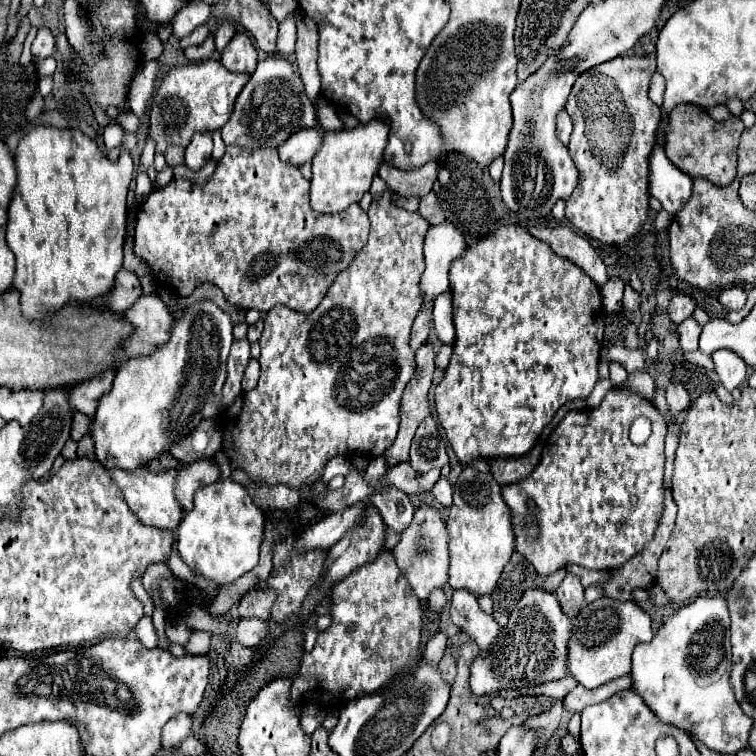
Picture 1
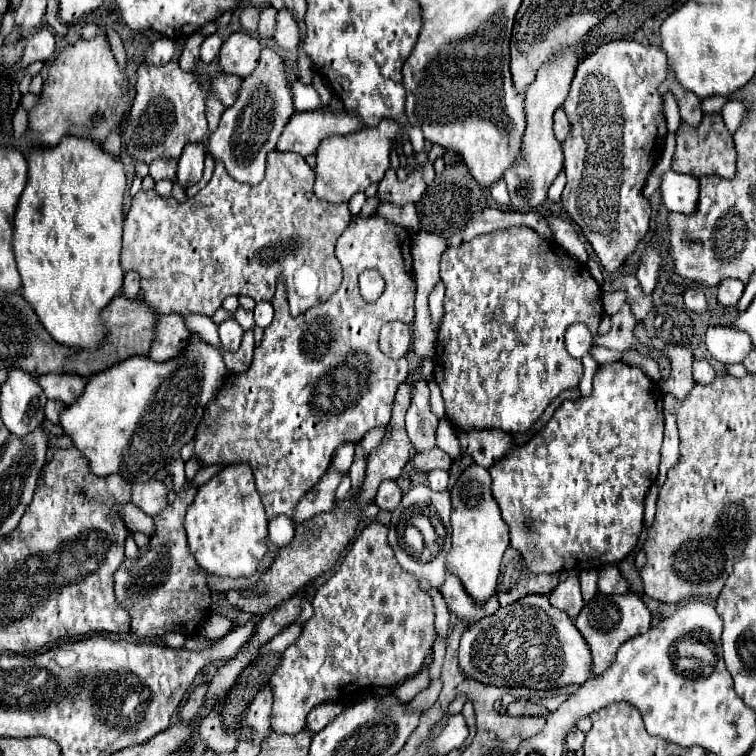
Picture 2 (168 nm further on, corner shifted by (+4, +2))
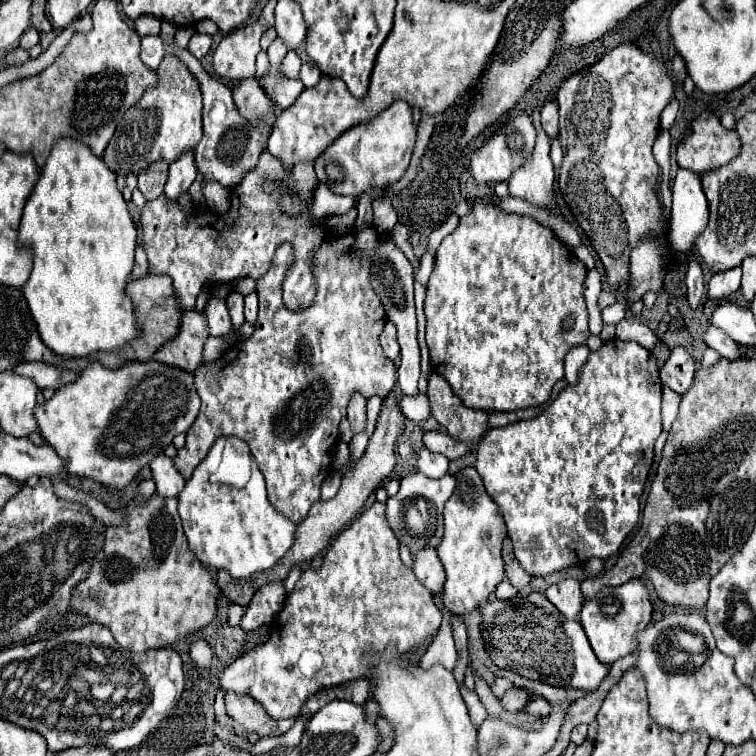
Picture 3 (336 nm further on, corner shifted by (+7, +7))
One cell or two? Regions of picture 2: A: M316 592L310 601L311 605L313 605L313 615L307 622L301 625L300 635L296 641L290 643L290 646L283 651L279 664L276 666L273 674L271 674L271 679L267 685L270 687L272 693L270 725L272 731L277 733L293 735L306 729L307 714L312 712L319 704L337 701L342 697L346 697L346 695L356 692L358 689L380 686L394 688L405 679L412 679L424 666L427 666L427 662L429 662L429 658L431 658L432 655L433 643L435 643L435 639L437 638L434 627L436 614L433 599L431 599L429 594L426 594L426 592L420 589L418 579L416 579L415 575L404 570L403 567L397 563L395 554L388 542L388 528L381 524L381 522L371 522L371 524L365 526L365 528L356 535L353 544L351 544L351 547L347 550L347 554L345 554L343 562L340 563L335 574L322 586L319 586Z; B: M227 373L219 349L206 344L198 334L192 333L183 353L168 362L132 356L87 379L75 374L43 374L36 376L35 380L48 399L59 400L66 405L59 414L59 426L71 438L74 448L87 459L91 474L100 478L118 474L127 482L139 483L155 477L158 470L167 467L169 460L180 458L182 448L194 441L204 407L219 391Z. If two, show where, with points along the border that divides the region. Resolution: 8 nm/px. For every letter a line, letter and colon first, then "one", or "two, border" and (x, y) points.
A: one
B: two, border (86, 379), (82, 391), (72, 402), (66, 405)

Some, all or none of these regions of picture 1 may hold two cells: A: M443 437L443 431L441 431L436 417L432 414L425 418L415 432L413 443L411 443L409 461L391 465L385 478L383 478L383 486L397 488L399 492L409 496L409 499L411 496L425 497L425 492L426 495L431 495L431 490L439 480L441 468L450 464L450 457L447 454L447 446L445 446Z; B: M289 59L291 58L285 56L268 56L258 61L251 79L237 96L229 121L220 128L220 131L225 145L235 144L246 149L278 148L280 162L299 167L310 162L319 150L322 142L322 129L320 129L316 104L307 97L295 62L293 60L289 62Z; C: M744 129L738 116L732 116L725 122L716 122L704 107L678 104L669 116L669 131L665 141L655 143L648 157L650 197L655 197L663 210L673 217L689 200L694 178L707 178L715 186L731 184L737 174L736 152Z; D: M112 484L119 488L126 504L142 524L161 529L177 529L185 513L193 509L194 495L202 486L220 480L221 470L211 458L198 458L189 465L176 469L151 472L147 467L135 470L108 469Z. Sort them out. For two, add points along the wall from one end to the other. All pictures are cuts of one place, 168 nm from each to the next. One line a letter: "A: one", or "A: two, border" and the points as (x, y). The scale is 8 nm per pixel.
A: two, border (409, 461), (410, 467), (417, 474), (424, 474), (431, 468), (440, 469)
B: two, border (319, 129), (311, 127), (300, 130), (292, 134), (277, 147)
C: two, border (664, 142), (663, 146), (666, 157), (692, 179)
D: two, border (178, 469), (175, 478), (174, 494), (185, 512)

